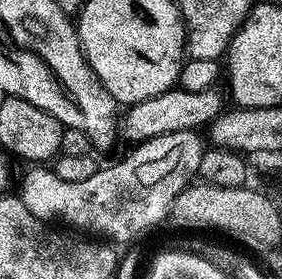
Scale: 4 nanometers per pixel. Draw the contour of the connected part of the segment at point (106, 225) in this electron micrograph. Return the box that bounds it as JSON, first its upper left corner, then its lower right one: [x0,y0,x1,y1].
[19,130,207,244]

